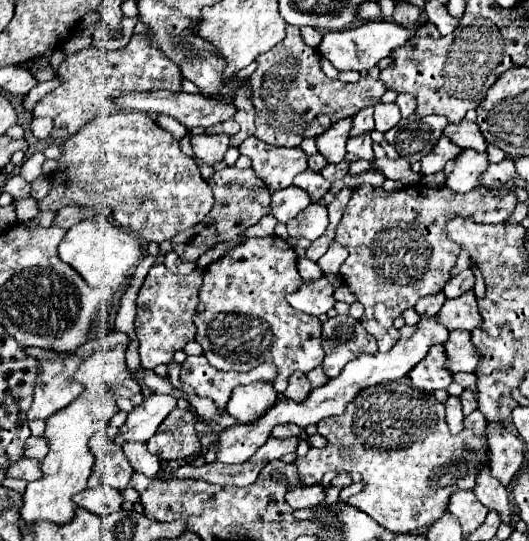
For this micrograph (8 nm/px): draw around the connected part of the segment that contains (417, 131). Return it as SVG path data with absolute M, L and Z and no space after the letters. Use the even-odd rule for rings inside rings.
M411 114L409 118L401 118L397 126L393 126L385 140L399 152L401 158L409 162L419 162L443 134L443 128L447 126L445 116L417 116Z

